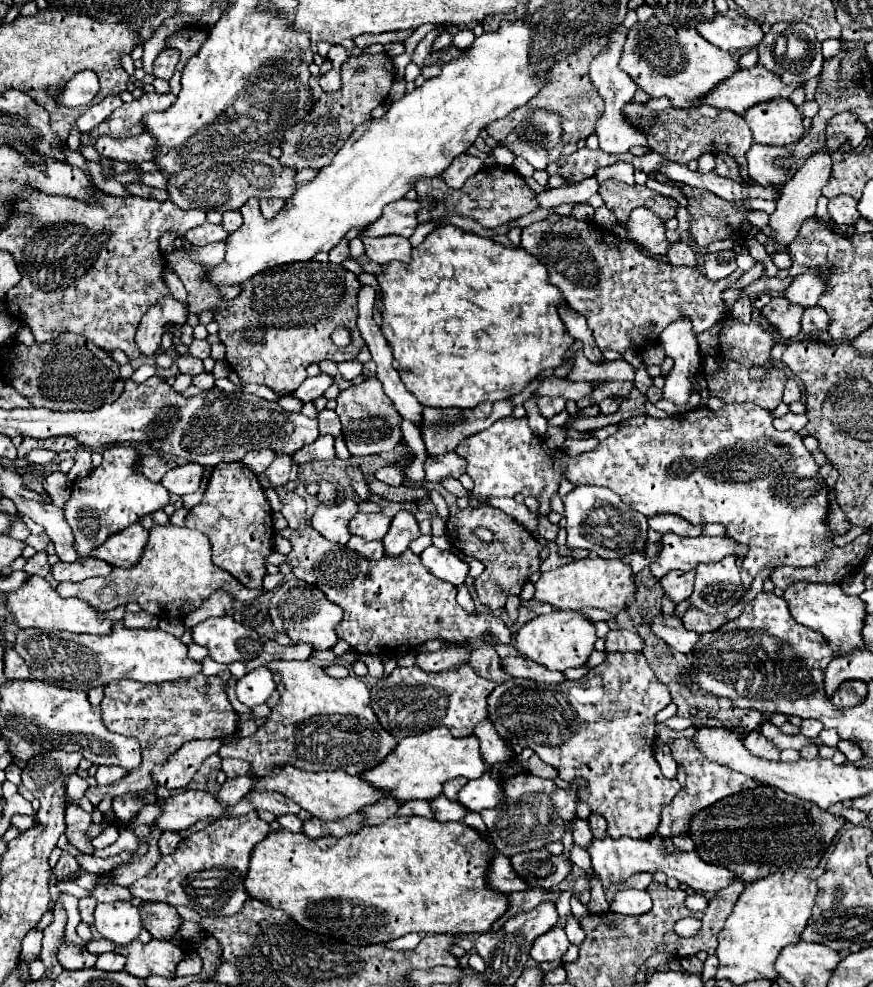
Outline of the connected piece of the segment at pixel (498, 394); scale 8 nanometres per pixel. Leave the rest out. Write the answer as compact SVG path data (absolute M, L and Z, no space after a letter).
M442 225L434 229L418 247L412 249L412 261L410 263L400 263L392 261L382 267L382 271L376 275L378 285L382 289L382 333L388 339L394 359L398 361L398 373L400 379L404 381L406 389L424 405L424 407L460 407L460 409L472 409L484 401L498 401L498 399L508 399L510 395L518 395L532 379L536 379L544 369L556 369L562 365L566 351L574 343L574 339L568 335L560 315L558 307L564 305L562 295L554 285L546 283L546 267L526 253L522 247L504 247L488 237L478 237L470 231L464 231L456 225Z

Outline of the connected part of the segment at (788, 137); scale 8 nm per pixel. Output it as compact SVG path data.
M766 101L766 105L754 105L754 109L748 109L744 115L754 143L760 145L792 145L798 143L804 137L802 127L802 115L790 101Z

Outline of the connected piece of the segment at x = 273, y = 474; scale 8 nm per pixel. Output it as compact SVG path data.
M276 453L274 461L272 461L270 467L266 469L266 477L268 477L270 489L274 489L274 491L278 491L278 493L284 491L284 485L288 483L288 477L290 477L290 467L292 467L290 455Z

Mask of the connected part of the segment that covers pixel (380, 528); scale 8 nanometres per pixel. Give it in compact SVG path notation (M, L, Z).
M356 513L350 523L348 531L352 535L364 537L368 541L382 539L390 529L390 517L384 513Z

